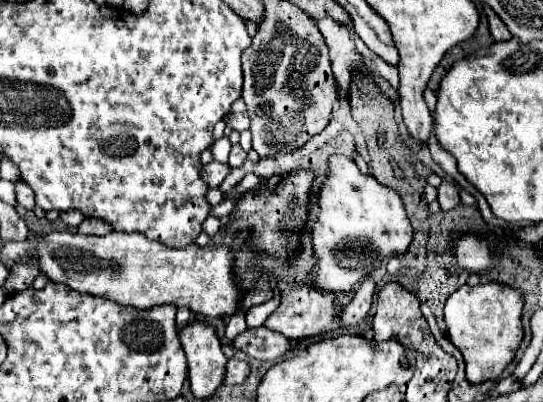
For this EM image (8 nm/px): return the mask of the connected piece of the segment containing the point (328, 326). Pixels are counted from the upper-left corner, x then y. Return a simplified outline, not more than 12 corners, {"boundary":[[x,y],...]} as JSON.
{"boundary":[[286,288],[264,326],[286,338],[338,332],[332,292]]}

